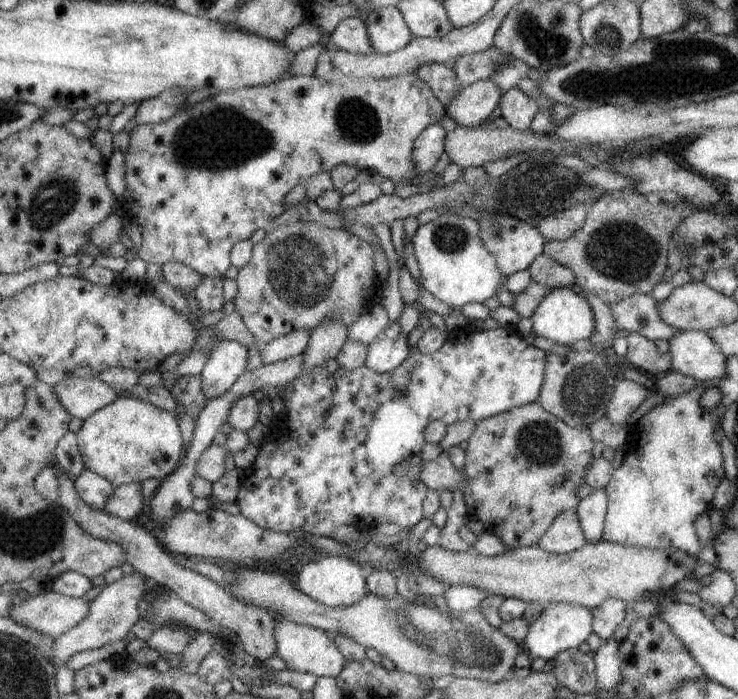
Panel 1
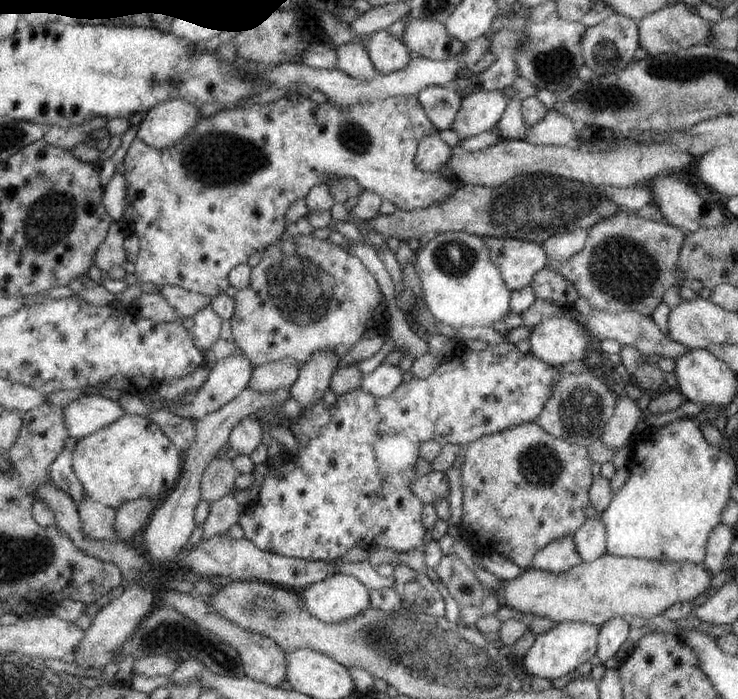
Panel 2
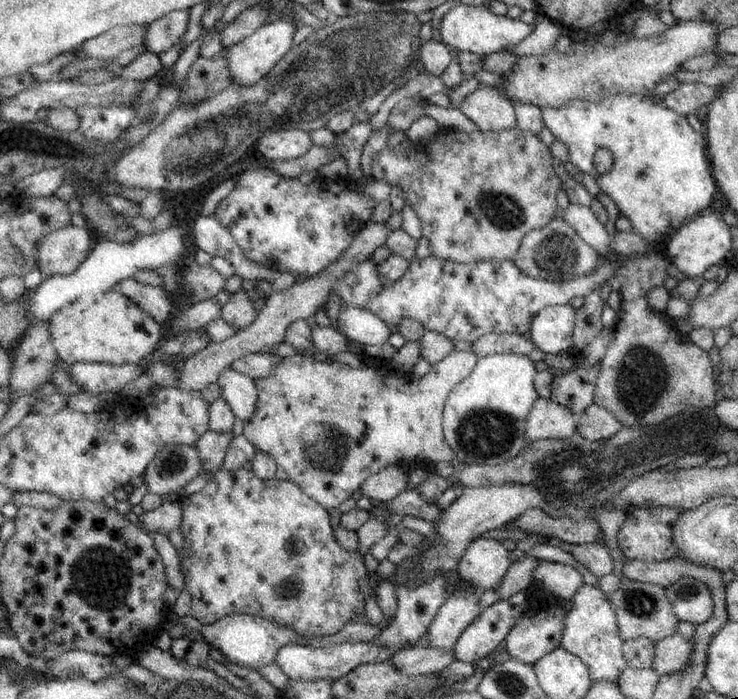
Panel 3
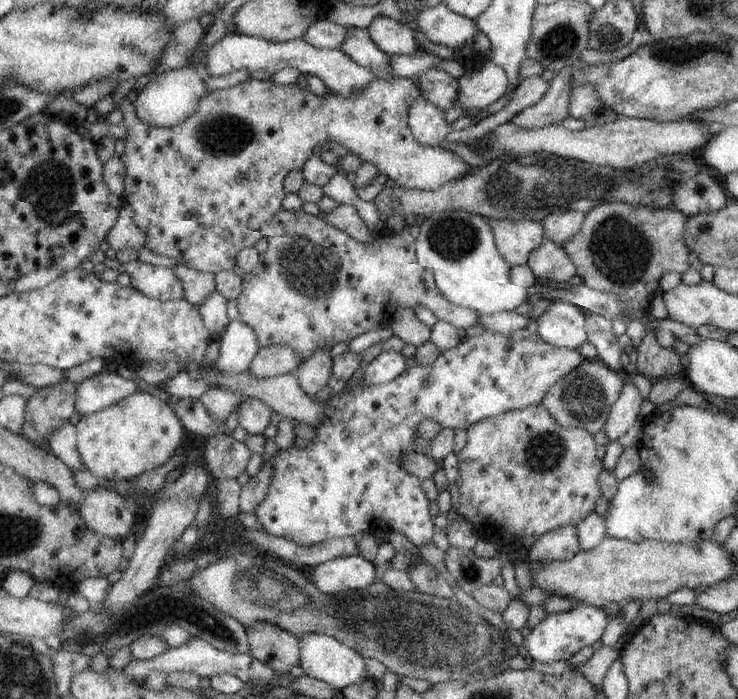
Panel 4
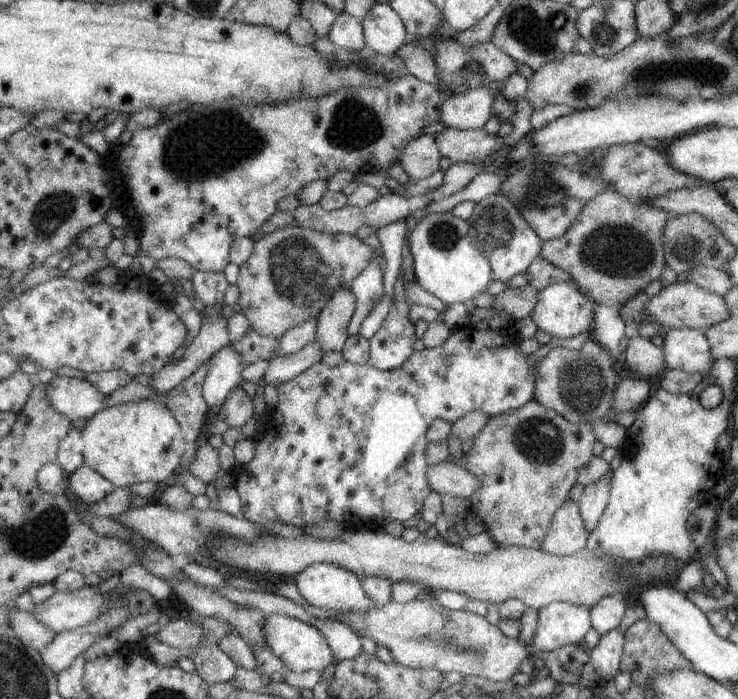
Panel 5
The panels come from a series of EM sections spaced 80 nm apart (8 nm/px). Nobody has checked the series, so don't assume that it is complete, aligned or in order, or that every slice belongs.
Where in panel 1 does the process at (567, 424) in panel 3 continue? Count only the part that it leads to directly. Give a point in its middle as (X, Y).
(515, 244)

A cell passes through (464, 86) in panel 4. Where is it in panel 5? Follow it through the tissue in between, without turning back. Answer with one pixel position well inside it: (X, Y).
(470, 111)

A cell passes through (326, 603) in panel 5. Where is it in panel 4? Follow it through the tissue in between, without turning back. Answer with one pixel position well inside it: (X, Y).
(345, 574)

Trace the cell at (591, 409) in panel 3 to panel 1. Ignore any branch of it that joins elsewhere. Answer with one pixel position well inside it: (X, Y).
(558, 226)

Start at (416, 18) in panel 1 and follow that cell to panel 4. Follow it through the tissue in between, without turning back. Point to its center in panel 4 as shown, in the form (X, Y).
(442, 28)

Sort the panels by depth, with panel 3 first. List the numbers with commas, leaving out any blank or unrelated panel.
3, 4, 2, 1, 5

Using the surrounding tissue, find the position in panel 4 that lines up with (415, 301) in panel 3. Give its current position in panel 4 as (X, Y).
(433, 387)

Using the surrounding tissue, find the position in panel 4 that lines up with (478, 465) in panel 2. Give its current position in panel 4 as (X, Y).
(485, 447)

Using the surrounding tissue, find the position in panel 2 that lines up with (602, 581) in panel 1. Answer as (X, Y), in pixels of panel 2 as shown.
(603, 599)

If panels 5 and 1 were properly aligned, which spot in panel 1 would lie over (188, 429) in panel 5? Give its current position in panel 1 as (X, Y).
(188, 429)

